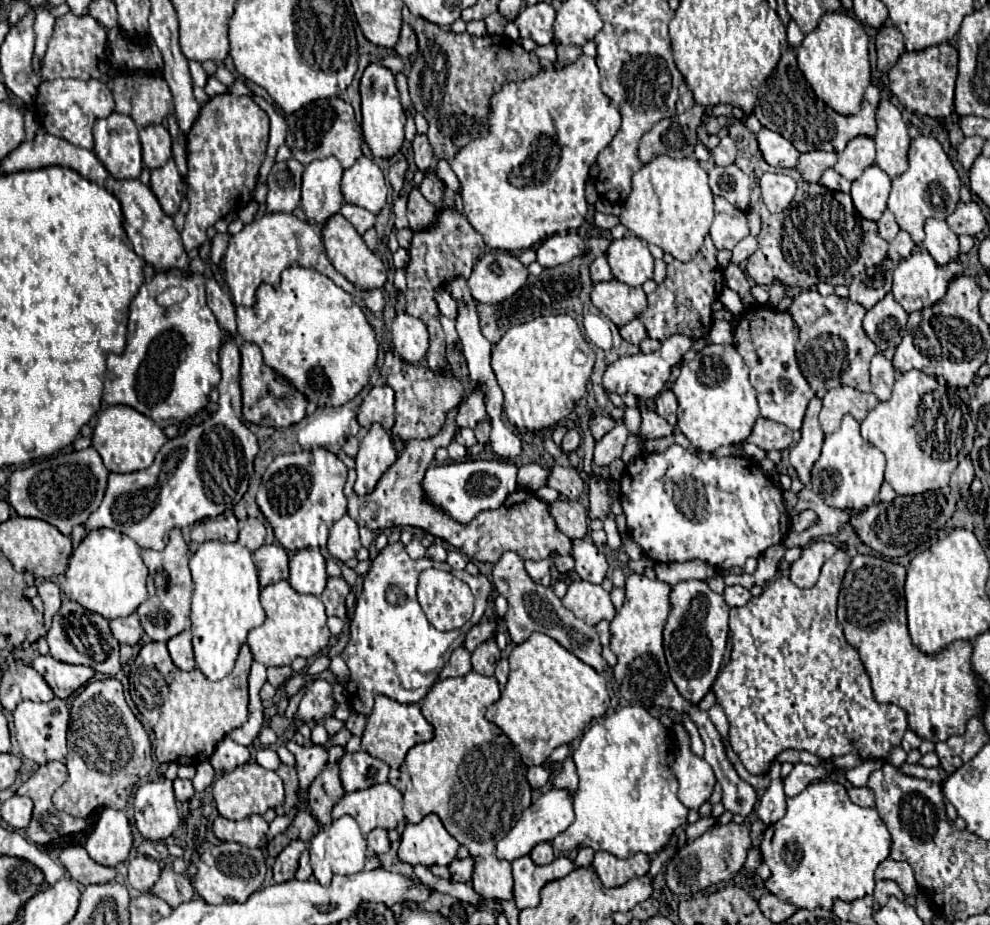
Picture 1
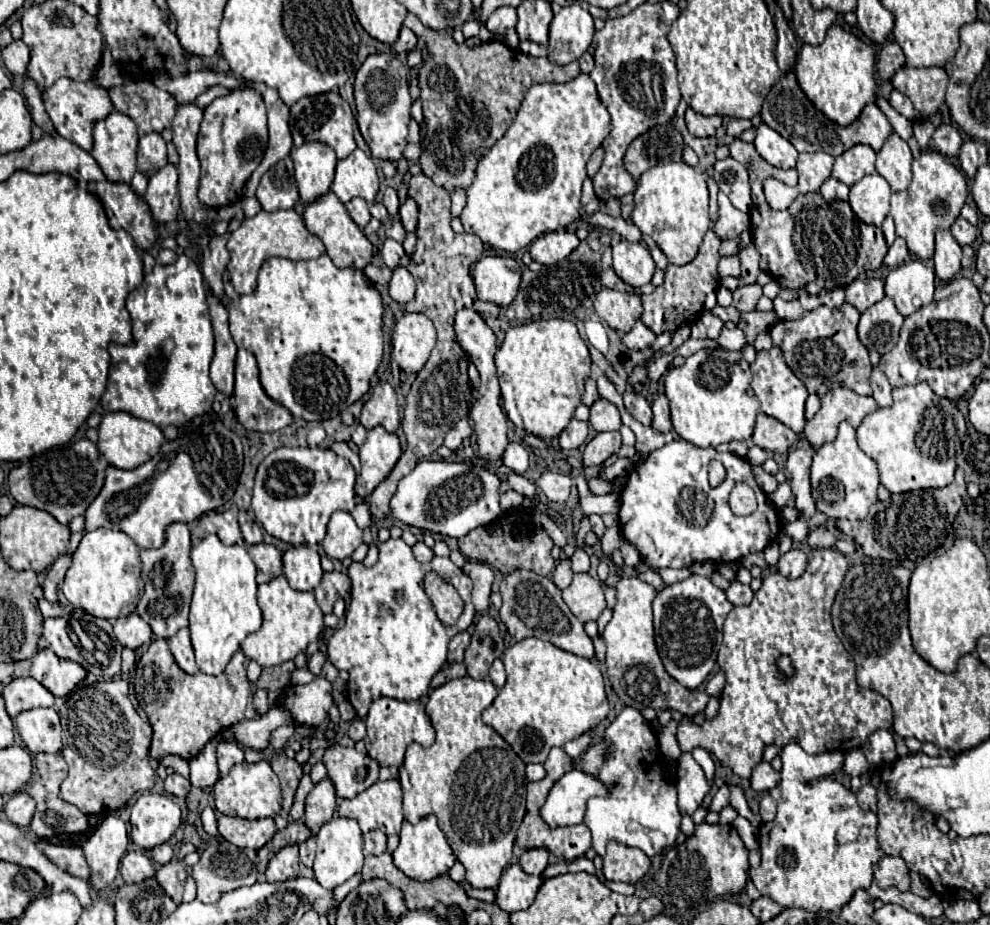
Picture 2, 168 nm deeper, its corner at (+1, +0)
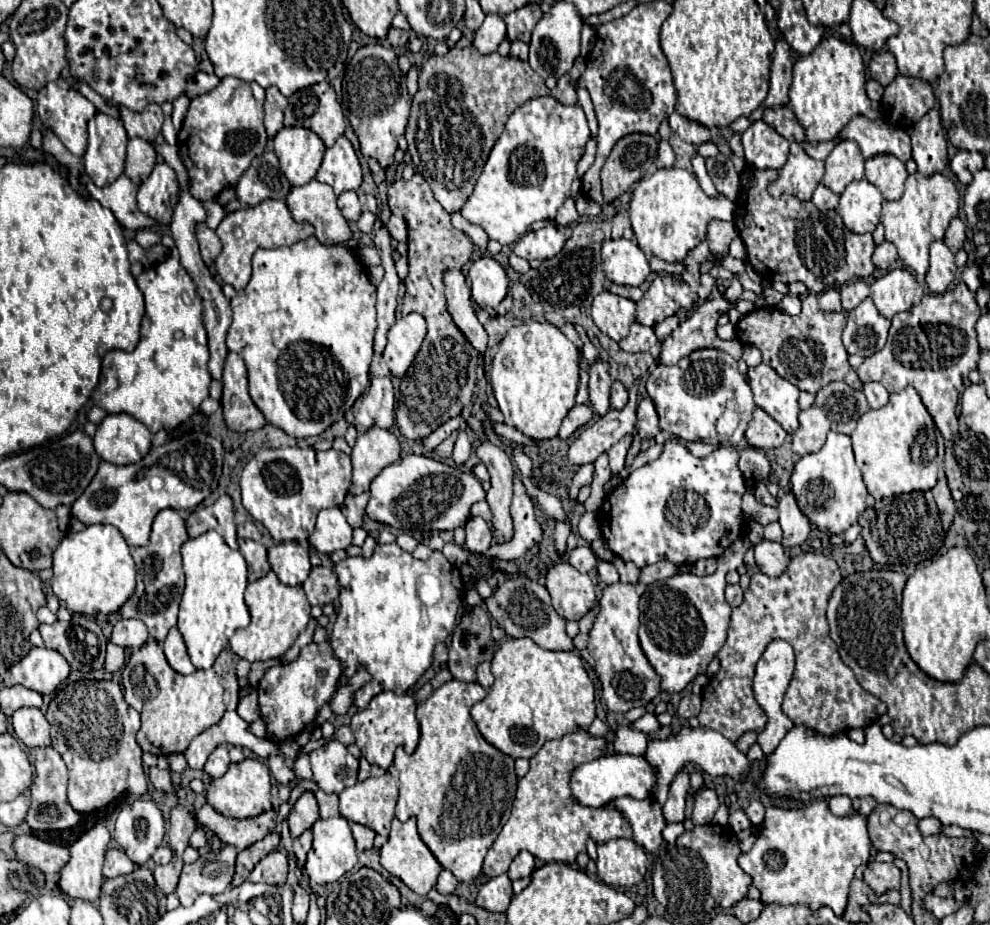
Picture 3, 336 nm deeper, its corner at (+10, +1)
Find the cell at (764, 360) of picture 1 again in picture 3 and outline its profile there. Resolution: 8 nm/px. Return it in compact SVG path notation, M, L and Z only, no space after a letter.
M760 363L748 367L748 385L754 393L754 403L778 421L788 433L798 429L798 389L784 381L770 365Z

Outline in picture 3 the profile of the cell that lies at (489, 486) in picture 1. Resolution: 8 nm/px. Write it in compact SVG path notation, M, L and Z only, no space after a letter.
M408 455L398 463L388 465L372 481L366 515L406 533L454 531L468 523L472 505L484 499L486 493L472 473L464 473L458 467L450 467L430 457Z

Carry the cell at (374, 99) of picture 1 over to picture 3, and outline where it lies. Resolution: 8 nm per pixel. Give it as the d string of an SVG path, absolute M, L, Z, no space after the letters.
M366 45L356 51L346 69L348 91L348 119L358 135L360 151L364 157L374 157L384 169L394 165L394 153L398 149L398 137L404 135L410 95L406 91L404 77L398 69L398 55L382 45Z

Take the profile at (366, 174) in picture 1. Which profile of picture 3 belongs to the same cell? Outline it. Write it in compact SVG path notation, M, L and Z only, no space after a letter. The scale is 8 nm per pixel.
M342 135L324 153L324 161L316 173L316 181L334 187L334 193L358 191L362 185L362 167L352 143Z

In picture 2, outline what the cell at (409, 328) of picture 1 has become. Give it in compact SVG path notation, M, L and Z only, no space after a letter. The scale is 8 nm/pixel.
M403 314L393 328L391 358L403 372L419 372L435 346L435 326L425 314Z

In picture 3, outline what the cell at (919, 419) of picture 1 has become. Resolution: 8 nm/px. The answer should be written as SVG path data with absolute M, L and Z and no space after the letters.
M912 385L892 393L884 407L870 409L858 419L852 433L852 447L856 465L860 467L864 483L874 499L932 489L938 481L938 471L942 469L944 459L942 433Z

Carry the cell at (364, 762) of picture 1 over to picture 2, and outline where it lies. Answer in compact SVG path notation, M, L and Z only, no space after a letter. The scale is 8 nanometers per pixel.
M335 742L335 744L331 744L325 750L323 764L327 768L327 776L333 782L339 798L353 798L353 796L357 796L359 792L367 790L369 786L373 786L377 782L379 764L373 758L369 758L365 754L359 754L355 748L345 748L345 746L341 746L341 744Z

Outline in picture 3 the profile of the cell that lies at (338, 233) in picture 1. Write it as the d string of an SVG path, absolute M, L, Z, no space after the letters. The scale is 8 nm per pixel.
M312 179L302 187L294 187L286 203L298 223L310 223L316 229L314 237L322 245L346 245L352 239L348 221L336 207L336 195L330 185Z

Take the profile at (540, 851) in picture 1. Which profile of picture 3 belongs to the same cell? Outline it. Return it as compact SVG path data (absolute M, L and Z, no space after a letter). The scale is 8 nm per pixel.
M520 851L520 853L516 855L516 859L512 861L510 869L508 869L508 877L510 877L512 881L516 881L516 879L520 879L520 877L530 875L530 873L534 871L534 863L536 863L536 859L534 859L532 853Z

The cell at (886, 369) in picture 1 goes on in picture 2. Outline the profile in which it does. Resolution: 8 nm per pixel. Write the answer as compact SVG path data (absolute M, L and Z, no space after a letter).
M873 368L873 374L871 374L871 388L873 388L873 398L877 400L879 406L891 406L893 404L893 398L891 398L891 384L887 380L887 376Z

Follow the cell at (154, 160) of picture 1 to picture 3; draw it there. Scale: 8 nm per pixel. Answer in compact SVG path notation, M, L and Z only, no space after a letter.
M130 139L128 141L128 157L126 157L126 171L124 175L130 177L136 185L140 185L156 165L156 149L150 141L144 139Z

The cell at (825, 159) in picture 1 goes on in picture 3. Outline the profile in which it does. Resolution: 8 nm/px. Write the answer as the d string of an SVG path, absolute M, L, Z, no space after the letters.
M790 145L790 155L786 165L780 169L780 177L768 185L774 189L782 189L788 195L794 195L802 201L808 201L824 175L824 163L812 159L800 145Z

